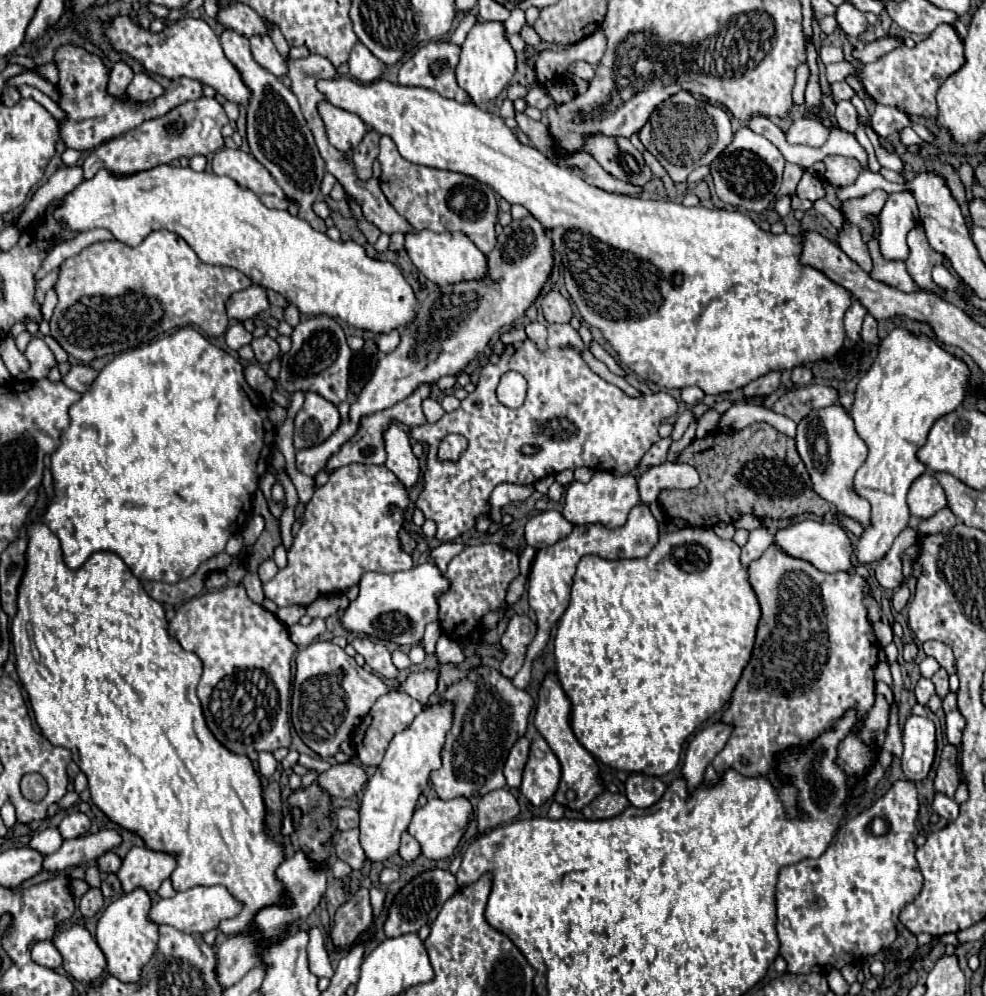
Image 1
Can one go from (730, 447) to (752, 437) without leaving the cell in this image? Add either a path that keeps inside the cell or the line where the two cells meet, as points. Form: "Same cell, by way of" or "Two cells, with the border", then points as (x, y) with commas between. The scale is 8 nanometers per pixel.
Same cell, by way of (745, 451)

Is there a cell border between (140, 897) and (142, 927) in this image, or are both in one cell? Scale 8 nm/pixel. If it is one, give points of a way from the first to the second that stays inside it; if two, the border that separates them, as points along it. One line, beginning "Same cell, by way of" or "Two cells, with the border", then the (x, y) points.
Same cell, by way of (138, 912)

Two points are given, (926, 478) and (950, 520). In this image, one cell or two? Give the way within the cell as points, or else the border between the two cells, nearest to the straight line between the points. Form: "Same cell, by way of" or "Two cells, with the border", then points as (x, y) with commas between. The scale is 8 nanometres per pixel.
Two cells, with the border (917, 521), (929, 519), (929, 517), (935, 515), (937, 511), (940, 511), (941, 509), (944, 509), (948, 506)

